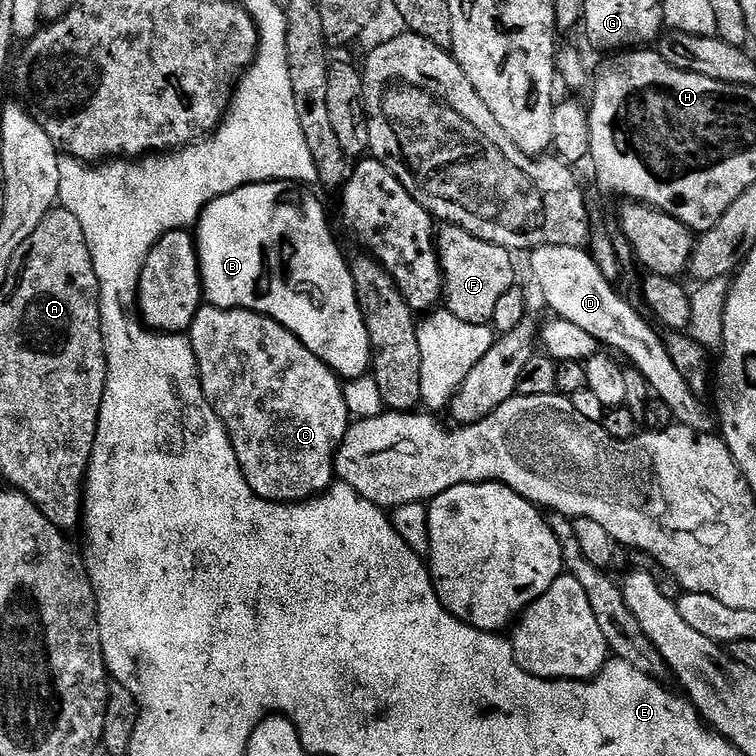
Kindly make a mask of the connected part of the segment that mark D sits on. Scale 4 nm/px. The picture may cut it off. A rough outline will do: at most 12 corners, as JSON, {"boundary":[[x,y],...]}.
{"boundary":[[531,249],[553,313],[628,359],[677,425],[715,433],[665,337],[591,251]]}

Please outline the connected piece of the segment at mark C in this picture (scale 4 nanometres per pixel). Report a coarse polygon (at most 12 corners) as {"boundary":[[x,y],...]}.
{"boundary":[[202,306],[204,397],[250,490],[334,483],[341,377],[261,312]]}

